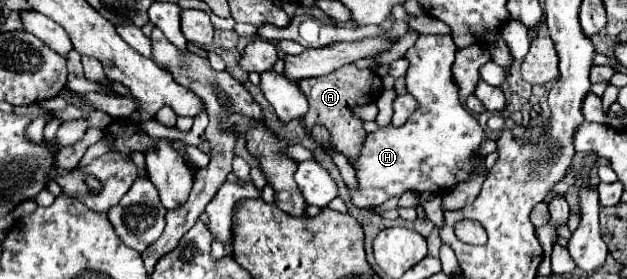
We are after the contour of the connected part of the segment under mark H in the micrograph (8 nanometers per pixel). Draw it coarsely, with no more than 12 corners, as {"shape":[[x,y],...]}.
{"shape":[[450,35],[404,59],[418,107],[366,135],[354,207],[486,175]]}

